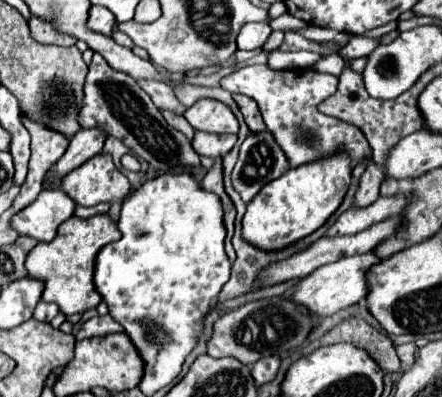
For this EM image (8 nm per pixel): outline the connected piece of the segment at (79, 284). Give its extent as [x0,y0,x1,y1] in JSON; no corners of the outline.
[25,214,121,316]

